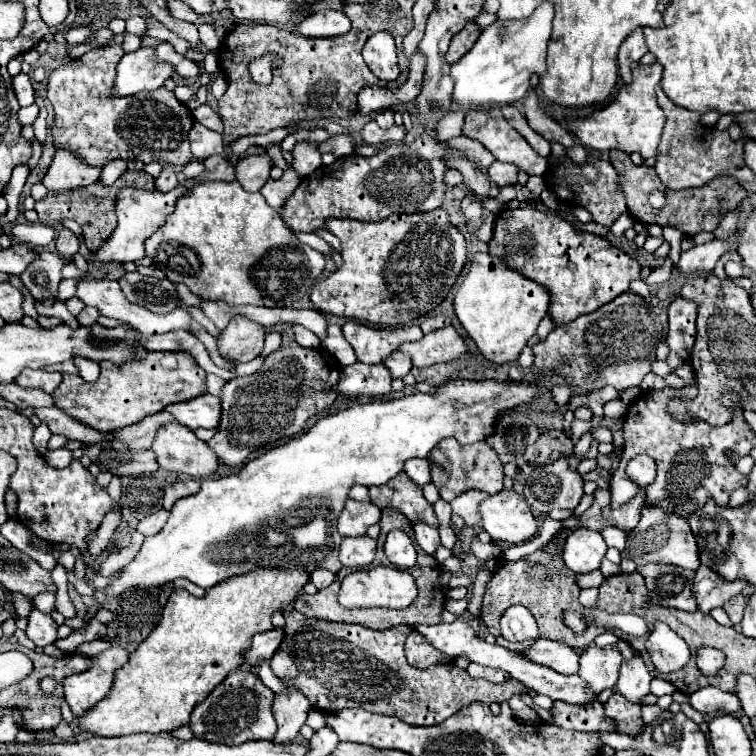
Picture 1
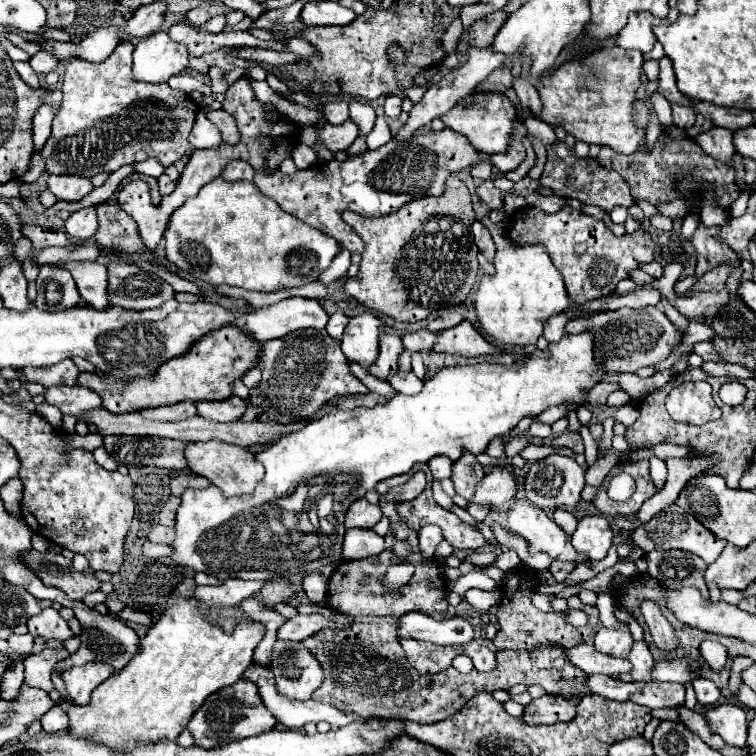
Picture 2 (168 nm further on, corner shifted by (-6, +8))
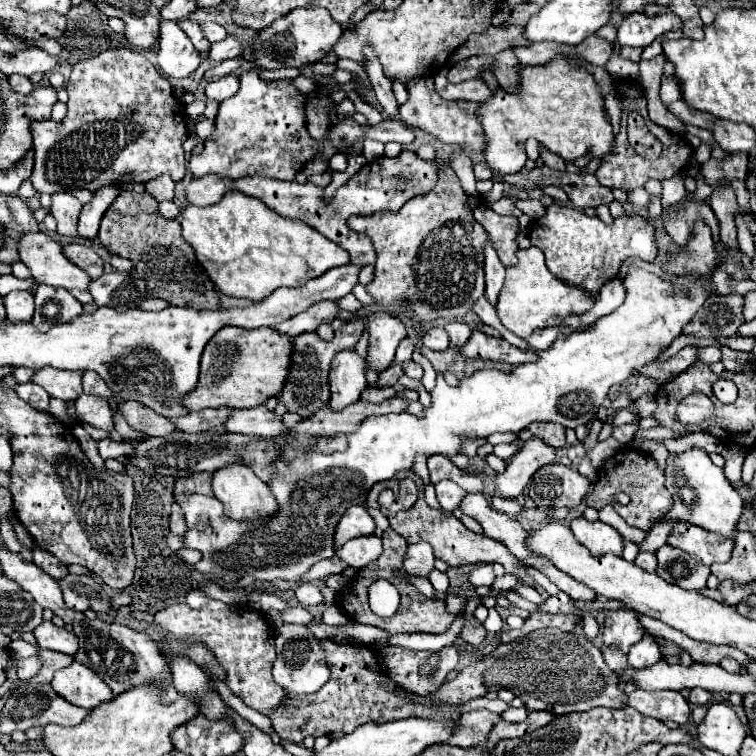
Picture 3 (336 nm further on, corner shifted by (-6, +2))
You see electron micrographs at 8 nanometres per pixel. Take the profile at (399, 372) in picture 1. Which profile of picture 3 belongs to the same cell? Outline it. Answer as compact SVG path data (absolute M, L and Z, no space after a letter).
M431 328L431 330L423 336L423 346L431 348L431 350L447 350L447 348L449 348L447 332L445 332L443 328Z

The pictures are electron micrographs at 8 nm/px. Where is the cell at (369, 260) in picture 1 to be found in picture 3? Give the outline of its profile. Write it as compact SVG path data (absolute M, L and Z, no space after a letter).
M443 166L439 170L439 184L429 194L407 202L399 212L351 216L347 220L347 226L351 230L367 234L375 246L375 278L365 288L373 296L377 306L391 310L393 314L413 312L415 322L421 326L431 326L441 320L459 320L473 308L477 298L485 294L483 244L487 240L487 232L483 230L483 226L479 226L479 222L475 222L471 210L465 204L467 198L457 174L451 166Z

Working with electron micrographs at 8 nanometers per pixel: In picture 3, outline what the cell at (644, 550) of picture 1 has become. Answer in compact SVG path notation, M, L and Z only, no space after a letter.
M675 522L667 544L691 554L699 564L705 566L711 566L715 562L727 562L733 550L733 540L711 534L689 522Z

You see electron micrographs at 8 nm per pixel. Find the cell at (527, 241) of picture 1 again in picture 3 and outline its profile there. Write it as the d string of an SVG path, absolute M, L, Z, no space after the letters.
M559 204L549 206L547 214L543 218L531 222L529 240L531 240L533 246L543 250L545 260L547 260L547 268L551 270L553 276L557 276L561 282L567 282L571 286L583 288L591 296L595 296L601 290L603 282L607 284L607 282L617 278L619 268L621 268L621 264L627 258L639 256L645 262L653 262L655 256L657 256L657 244L655 244L655 236L653 236L653 226L645 218L641 218L641 216L623 216L623 218L617 218L611 226L607 226L599 218L589 218L581 210L559 206Z

